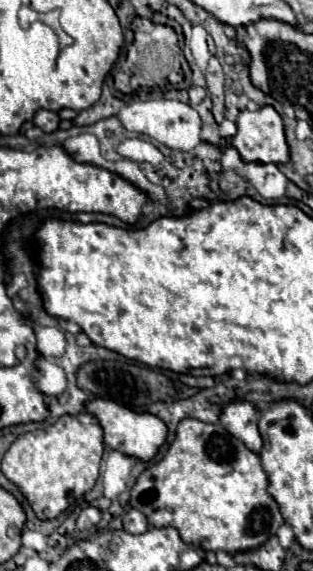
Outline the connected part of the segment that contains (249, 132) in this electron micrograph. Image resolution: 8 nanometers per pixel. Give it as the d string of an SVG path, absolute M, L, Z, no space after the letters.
M264 106L256 112L242 110L236 120L236 126L238 134L236 138L232 138L232 146L240 152L244 162L288 162L290 156L284 138L282 118L272 106Z

